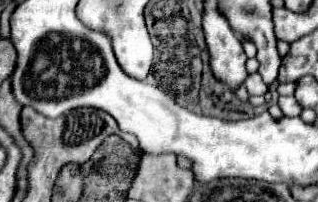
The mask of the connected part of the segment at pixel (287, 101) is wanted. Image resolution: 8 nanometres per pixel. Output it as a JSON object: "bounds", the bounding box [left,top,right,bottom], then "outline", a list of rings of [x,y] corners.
{"bounds":[277,96,301,116],"outline":[[[281,96],[277,104],[279,104],[279,108],[283,110],[285,116],[299,116],[301,114],[301,106],[297,104],[295,96]]]}

